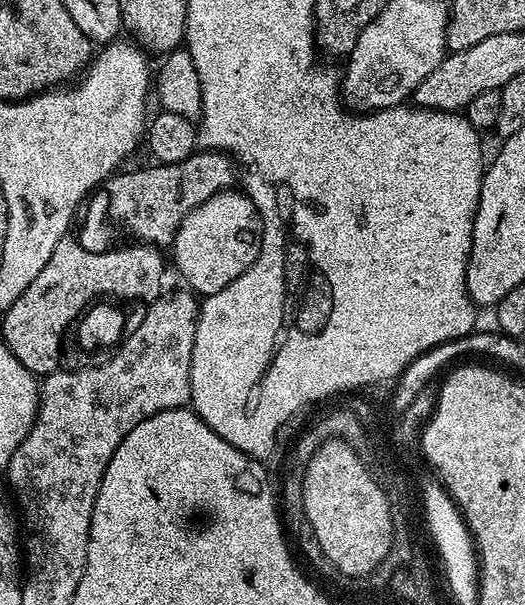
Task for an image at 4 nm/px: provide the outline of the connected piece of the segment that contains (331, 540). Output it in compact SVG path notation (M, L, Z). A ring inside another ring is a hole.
M325 445L325 449L313 457L313 465L309 465L309 481L305 481L305 505L309 505L313 529L317 529L317 539L330 566L349 569L349 573L365 573L365 569L381 561L381 553L385 553L385 545L389 545L389 513L385 513L385 497L381 497L377 485L365 477L365 469L357 465L357 457L353 457L345 445Z

